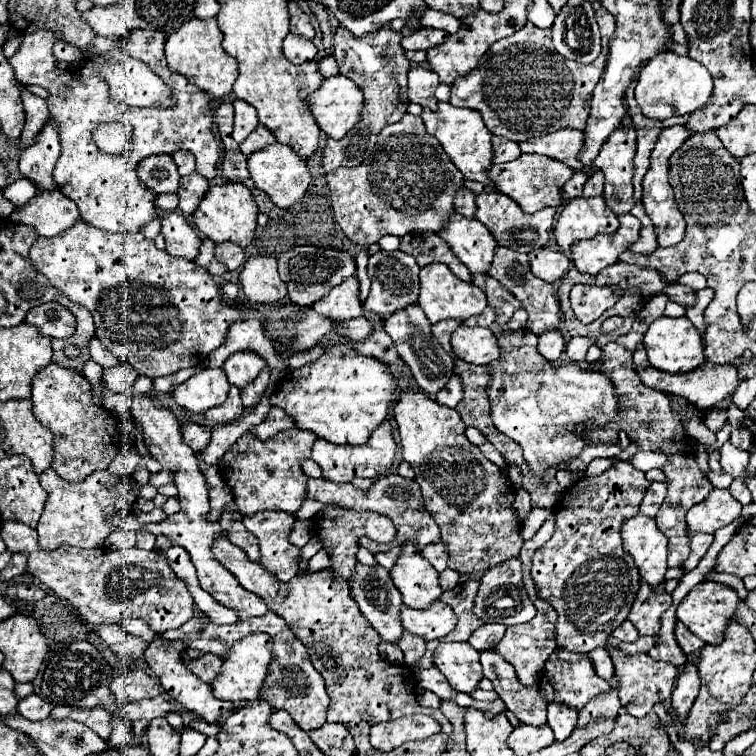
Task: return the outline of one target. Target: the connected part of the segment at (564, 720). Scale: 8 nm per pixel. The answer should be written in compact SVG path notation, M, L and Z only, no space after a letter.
M553 702L547 706L547 720L549 720L549 728L555 734L555 740L563 742L577 724L577 712L569 706Z

